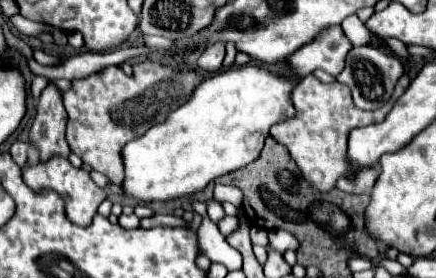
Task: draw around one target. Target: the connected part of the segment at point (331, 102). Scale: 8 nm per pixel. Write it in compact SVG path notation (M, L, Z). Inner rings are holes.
M312 74L302 78L298 82L298 86L292 92L292 104L294 104L294 116L278 122L270 128L270 134L284 144L290 150L292 160L298 164L302 176L318 190L318 192L328 192L334 188L334 182L346 174L346 140L348 140L348 132L352 128L358 126L368 126L374 122L382 122L386 118L386 114L390 112L390 108L394 106L394 102L402 96L402 92L408 88L410 78L408 74L402 74L390 100L372 112L366 110L358 110L352 104L352 96L350 96L350 88L346 84L340 82L332 82L332 84L322 84L318 82Z

